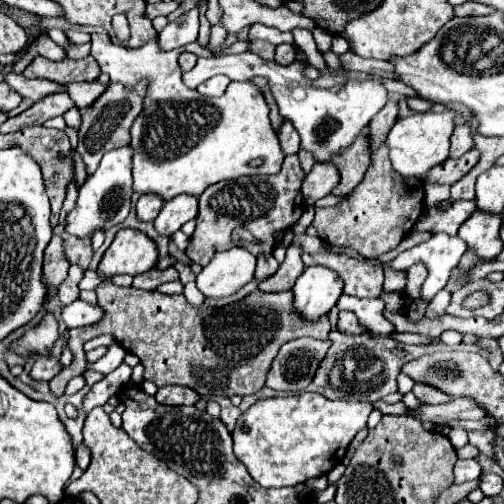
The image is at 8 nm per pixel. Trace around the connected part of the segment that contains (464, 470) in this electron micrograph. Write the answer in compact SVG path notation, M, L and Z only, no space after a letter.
M457 459L453 473L455 473L455 483L465 483L469 479L481 477L481 467L475 459Z

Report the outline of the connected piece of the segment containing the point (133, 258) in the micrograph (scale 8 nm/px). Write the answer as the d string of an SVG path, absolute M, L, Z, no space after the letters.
M135 229L117 231L113 243L105 251L97 273L101 277L115 277L119 273L139 275L149 271L157 263L155 243Z

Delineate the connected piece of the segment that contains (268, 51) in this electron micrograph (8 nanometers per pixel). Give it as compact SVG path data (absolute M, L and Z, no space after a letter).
M251 41L251 51L255 51L263 59L273 59L275 45L271 45L267 41Z

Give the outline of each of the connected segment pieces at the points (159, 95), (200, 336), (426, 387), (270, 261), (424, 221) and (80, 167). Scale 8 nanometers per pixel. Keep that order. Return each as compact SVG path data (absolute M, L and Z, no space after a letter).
M93 33L91 45L91 55L97 59L101 71L109 75L111 83L121 83L127 89L135 89L139 81L149 83L143 111L131 127L129 147L133 149L135 193L153 193L163 201L181 193L199 197L217 181L279 171L285 155L269 123L269 107L253 83L233 81L221 97L211 99L203 99L197 91L183 85L177 57L183 51L198 57L215 56L207 47L195 41L175 51L159 51L157 39L153 39L139 49L129 49L111 43L107 33Z
M105 279L95 289L99 305L103 309L101 321L85 327L77 327L69 331L69 343L67 347L73 353L73 363L69 367L63 367L59 375L55 375L49 385L55 395L63 395L65 388L75 375L81 375L87 369L86 353L83 349L85 341L91 337L109 333L115 337L115 341L129 353L137 355L141 359L141 365L145 367L145 379L153 381L157 387L165 385L187 385L195 389L199 395L249 395L259 391L265 385L265 377L269 373L271 361L277 357L281 345L285 345L291 339L299 337L315 337L315 339L327 339L329 335L329 321L317 319L315 323L307 323L305 319L299 319L295 315L295 309L291 307L291 291L285 293L263 293L253 291L243 301L235 305L227 305L221 309L211 307L193 307L185 301L183 295L165 295L161 291L143 291L135 287L117 287L111 279Z
M415 383L413 385L413 393L417 395L417 399L419 401L423 401L423 403L445 403L447 399L451 399L449 395L445 395L443 391L439 391L437 387L433 387L433 385L429 385L429 383Z
M257 257L257 269L255 269L255 279L263 281L267 277L271 277L277 271L279 263L275 261L275 257Z
M455 201L449 209L429 209L429 213L423 213L413 231L431 231L431 233L447 233L457 235L459 227L477 211L475 201Z
M75 151L75 181L77 181L77 189L81 189L81 185L87 181L87 169L85 169L85 163L81 159L81 155Z

